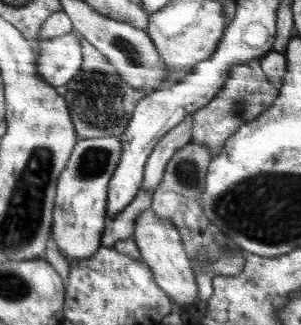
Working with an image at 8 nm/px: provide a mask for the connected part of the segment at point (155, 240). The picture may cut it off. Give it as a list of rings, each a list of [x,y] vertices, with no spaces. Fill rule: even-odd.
[[[150,208],[145,210],[136,220],[131,236],[140,251],[141,260],[152,270],[157,285],[163,288],[164,292],[169,294],[169,297],[173,298],[176,306],[183,307],[195,303],[199,287],[195,285],[195,275],[193,275],[193,269],[191,269],[191,261],[187,259],[188,253],[185,253],[184,242],[180,237],[177,226],[173,226],[170,222],[157,217],[157,213]]]

